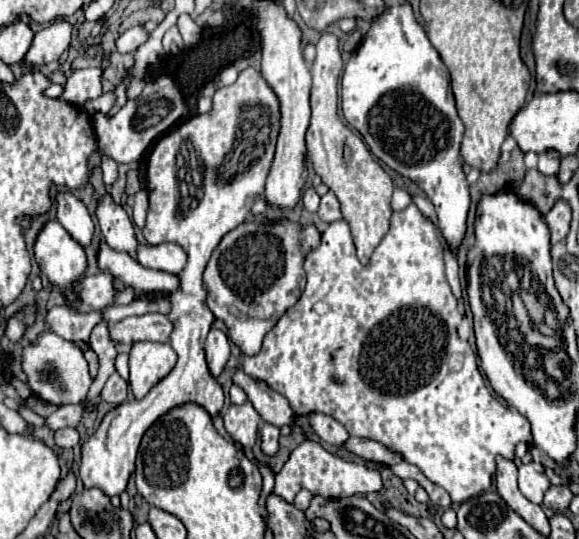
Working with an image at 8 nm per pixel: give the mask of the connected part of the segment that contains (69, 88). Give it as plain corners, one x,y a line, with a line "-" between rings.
88,67
88,69
80,69
74,71
60,97
56,97
58,101
66,101
66,103
76,103
82,105
86,99
94,99
98,95
102,95
102,87
100,87
100,75
102,69
100,67

